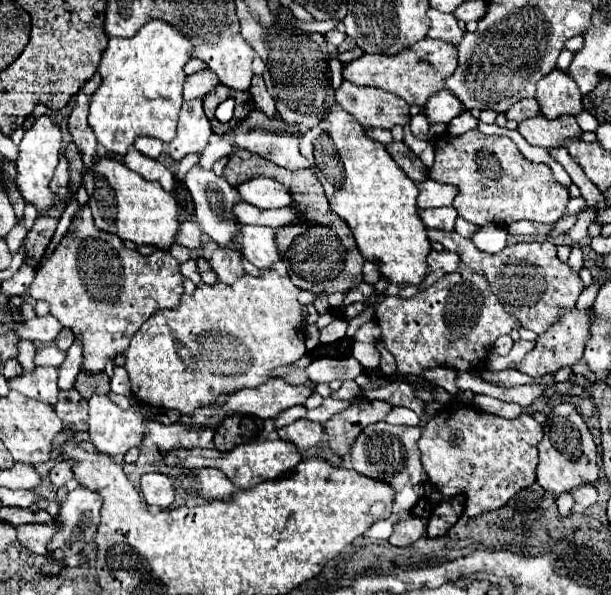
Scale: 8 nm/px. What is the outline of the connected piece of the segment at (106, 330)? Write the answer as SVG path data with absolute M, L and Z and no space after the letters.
M88 205L78 207L76 215L72 217L70 229L52 253L52 257L40 265L36 271L34 283L30 285L30 295L34 299L44 299L50 303L50 313L68 329L74 331L76 337L84 343L84 363L82 367L90 373L102 371L106 361L118 353L128 349L130 337L138 331L138 327L158 309L170 309L178 305L182 295L182 275L180 263L166 251L154 251L152 255L140 255L134 249L128 249L122 239L110 235L106 231L98 231L94 227L94 219L90 215Z

